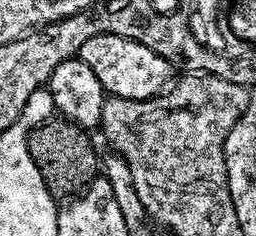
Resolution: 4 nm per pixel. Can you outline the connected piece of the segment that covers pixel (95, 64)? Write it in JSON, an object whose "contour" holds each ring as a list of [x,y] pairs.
{"contour":[[[114,35],[91,37],[80,45],[77,58],[82,59],[84,65],[88,65],[92,73],[96,73],[96,77],[100,77],[103,91],[125,99],[153,99],[171,86],[176,75],[175,69],[164,57],[152,52],[139,41],[129,40],[128,37]]]}

